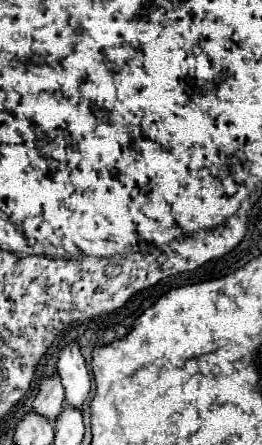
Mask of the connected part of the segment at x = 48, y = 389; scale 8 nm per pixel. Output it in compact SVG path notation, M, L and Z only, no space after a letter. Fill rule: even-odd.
M57 374L51 378L45 378L39 384L39 392L35 396L33 410L39 416L45 416L51 424L55 424L57 416L63 412L63 386Z

